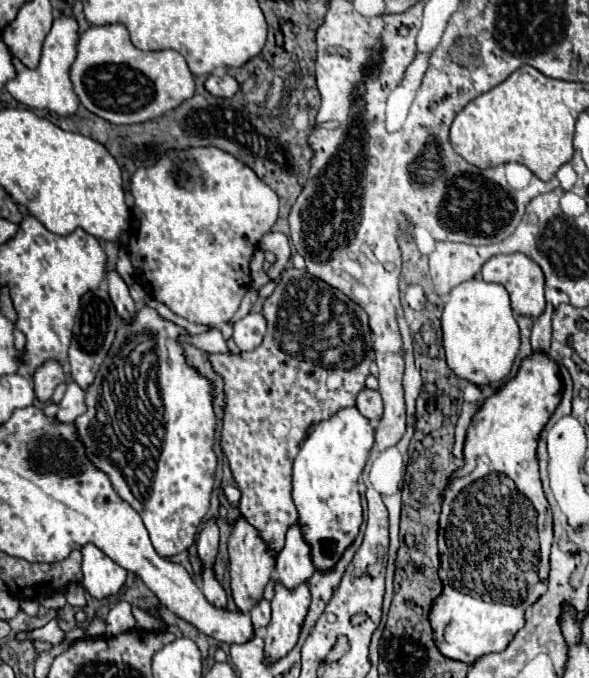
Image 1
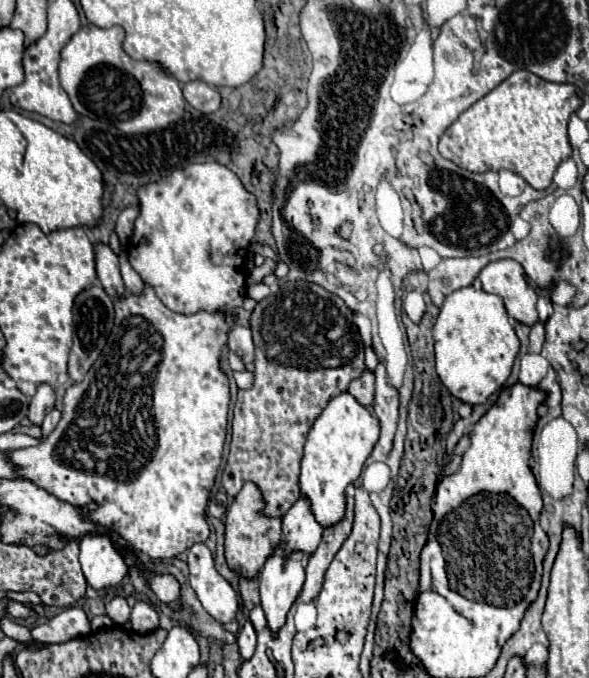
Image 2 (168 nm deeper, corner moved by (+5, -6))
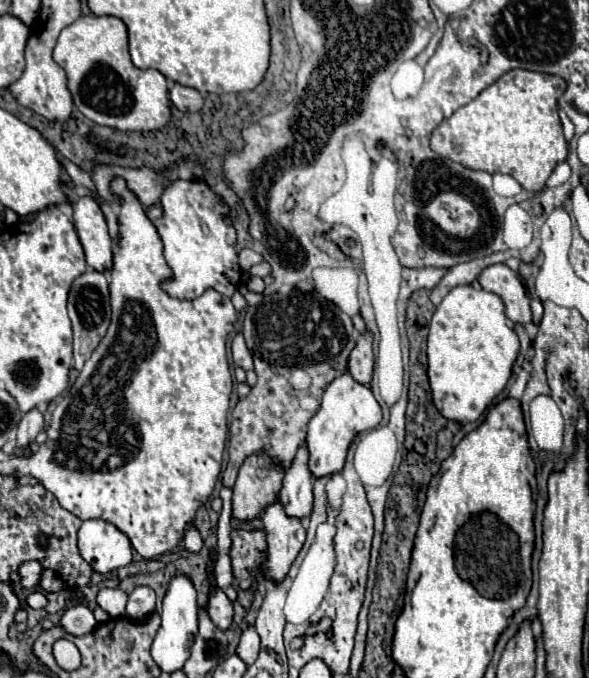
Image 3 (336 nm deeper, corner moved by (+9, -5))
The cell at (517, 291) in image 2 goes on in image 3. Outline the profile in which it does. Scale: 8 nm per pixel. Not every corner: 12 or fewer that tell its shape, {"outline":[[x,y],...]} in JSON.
{"outline":[[503,263],[481,271],[479,285],[503,299],[513,323],[531,323],[531,297]]}

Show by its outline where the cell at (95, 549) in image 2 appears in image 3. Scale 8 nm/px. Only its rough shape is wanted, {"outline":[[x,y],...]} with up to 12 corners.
{"outline":[[103,519],[79,529],[79,551],[99,573],[133,559],[127,535]]}

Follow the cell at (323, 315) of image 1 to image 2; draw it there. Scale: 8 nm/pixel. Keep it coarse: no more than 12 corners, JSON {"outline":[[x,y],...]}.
{"outline":[[311,282],[257,302],[221,484],[299,498],[311,424],[365,372],[355,316]]}

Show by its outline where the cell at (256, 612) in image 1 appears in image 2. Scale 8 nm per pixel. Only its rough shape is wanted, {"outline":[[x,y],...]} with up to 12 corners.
{"outline":[[251,620],[239,632],[239,654],[253,656],[257,632]]}

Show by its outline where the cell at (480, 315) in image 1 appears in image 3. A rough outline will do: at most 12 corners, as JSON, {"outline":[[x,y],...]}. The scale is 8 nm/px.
{"outline":[[451,289],[433,313],[437,411],[477,421],[519,339],[499,295]]}

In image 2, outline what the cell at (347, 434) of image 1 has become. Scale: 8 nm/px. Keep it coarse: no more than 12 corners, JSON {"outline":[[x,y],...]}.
{"outline":[[351,394],[309,430],[299,494],[321,528],[345,518],[345,490],[379,440]]}

